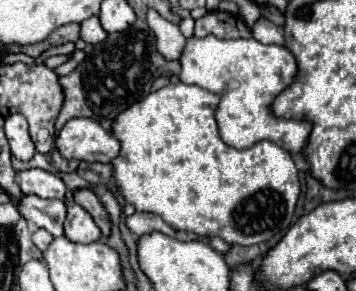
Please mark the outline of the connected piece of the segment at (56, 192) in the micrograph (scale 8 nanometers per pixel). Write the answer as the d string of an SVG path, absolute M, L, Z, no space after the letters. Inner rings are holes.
M31 168L31 170L17 172L17 176L23 194L35 194L39 198L59 198L59 200L63 200L65 196L63 180L47 170Z

